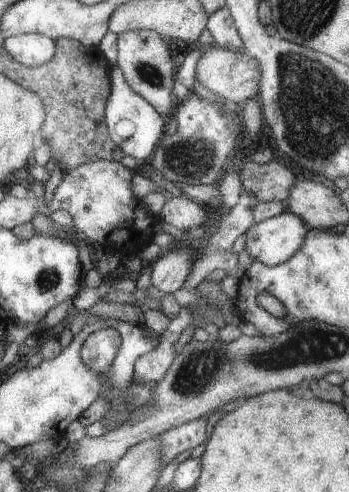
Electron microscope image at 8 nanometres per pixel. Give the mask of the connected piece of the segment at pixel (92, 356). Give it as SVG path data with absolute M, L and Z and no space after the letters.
M108 328L95 331L82 346L82 361L92 373L105 377L117 356L122 336L117 330Z

